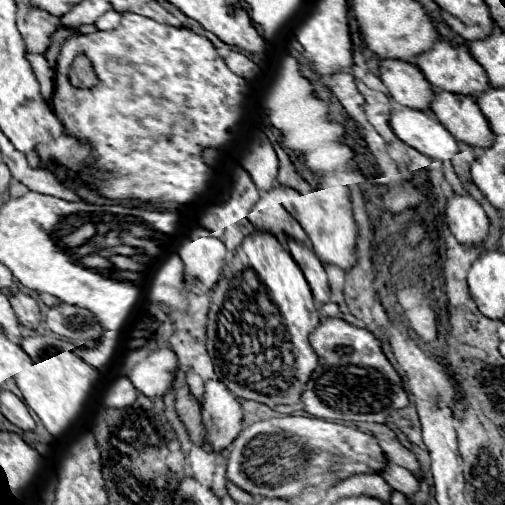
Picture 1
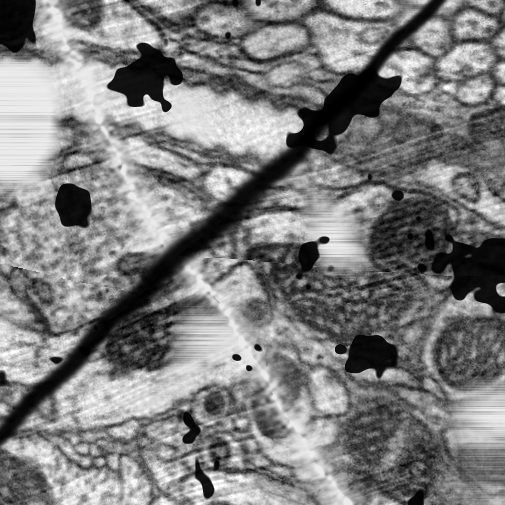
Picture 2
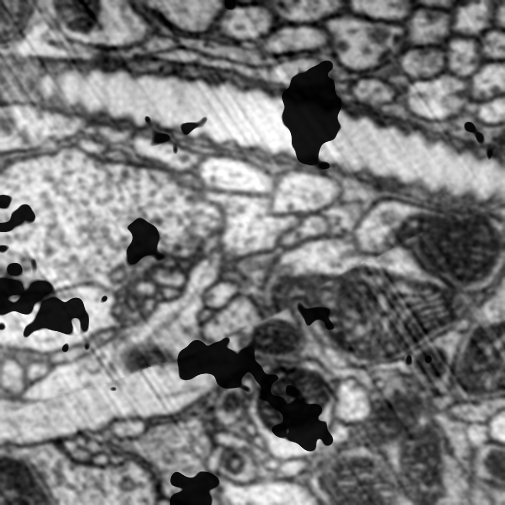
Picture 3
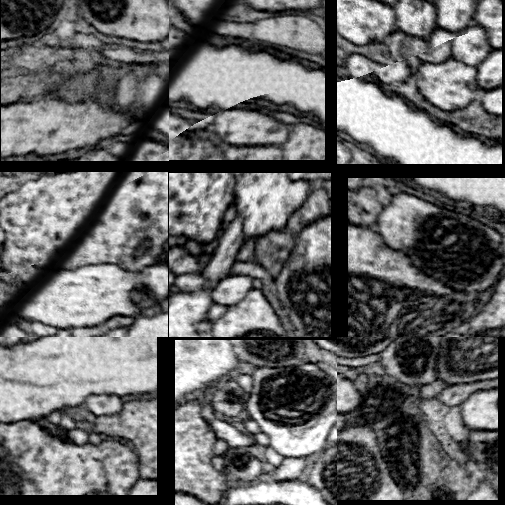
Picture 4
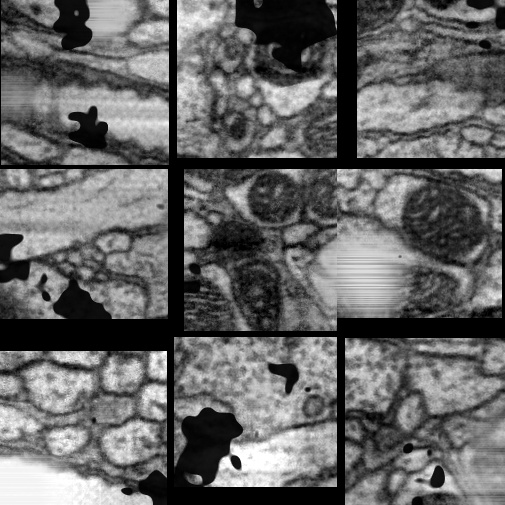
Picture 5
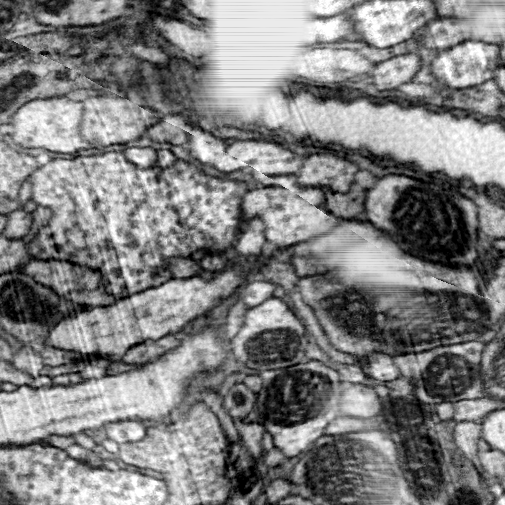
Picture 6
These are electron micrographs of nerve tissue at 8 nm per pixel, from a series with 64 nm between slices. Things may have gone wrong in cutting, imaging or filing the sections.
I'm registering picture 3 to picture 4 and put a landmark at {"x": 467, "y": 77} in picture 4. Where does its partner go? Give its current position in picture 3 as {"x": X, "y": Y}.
{"x": 467, "y": 89}

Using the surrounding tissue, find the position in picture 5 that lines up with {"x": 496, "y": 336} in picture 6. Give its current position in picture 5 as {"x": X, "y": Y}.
{"x": 471, "y": 312}

